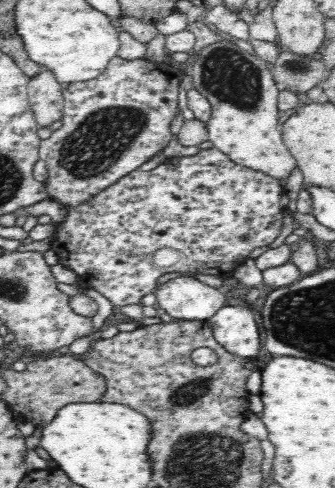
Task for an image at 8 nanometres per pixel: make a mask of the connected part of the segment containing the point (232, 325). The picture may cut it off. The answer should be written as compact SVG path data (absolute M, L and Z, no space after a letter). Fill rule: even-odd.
M225 305L208 319L217 343L239 358L256 358L261 351L253 308Z

